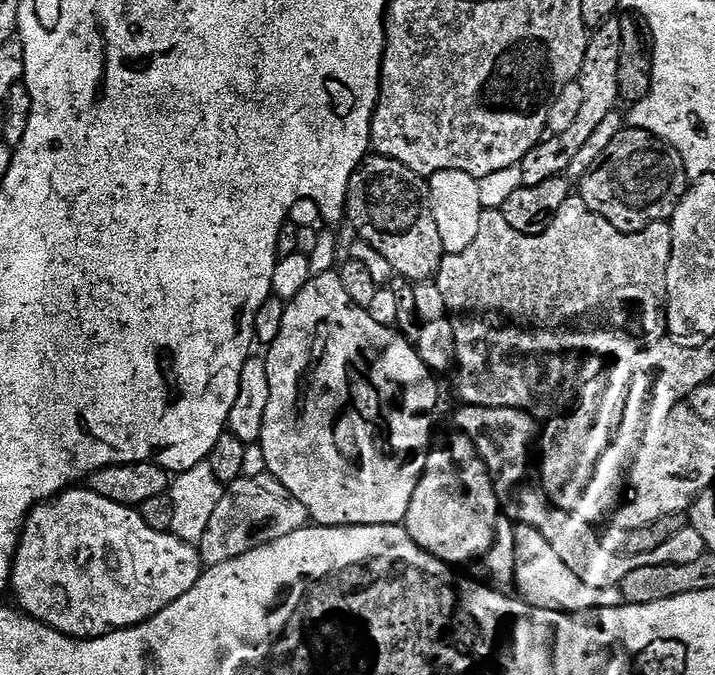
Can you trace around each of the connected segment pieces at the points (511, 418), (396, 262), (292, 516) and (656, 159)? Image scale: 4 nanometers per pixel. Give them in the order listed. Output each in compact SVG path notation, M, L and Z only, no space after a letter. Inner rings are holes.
M464 404L456 412L456 424L463 435L476 443L480 457L492 473L503 515L516 524L534 526L534 530L548 540L548 520L544 520L544 516L552 516L556 505L537 485L536 489L528 481L534 476L532 451L537 451L538 437L542 432L541 425L536 425L539 424L537 417L523 408L487 408L484 404ZM524 516L540 516L540 524L536 524L536 520L524 523Z
M372 154L357 163L354 174L348 177L346 220L359 239L390 262L396 276L428 282L444 261L446 253L431 209L429 185L425 177L402 166L402 162Z
M241 478L224 488L224 497L218 506L214 506L206 534L202 534L198 545L200 559L208 566L230 562L230 558L238 558L258 546L286 538L286 534L294 534L294 530L302 530L309 524L306 506L302 506L302 502L290 495L277 480Z
M625 127L623 132L606 146L606 150L600 156L600 161L584 175L579 181L578 194L610 226L614 226L620 232L643 232L652 224L663 224L671 221L672 216L678 210L680 199L688 193L690 181L688 172L684 169L682 158L678 150L669 146L667 140L659 140L658 137L643 132L641 128Z

